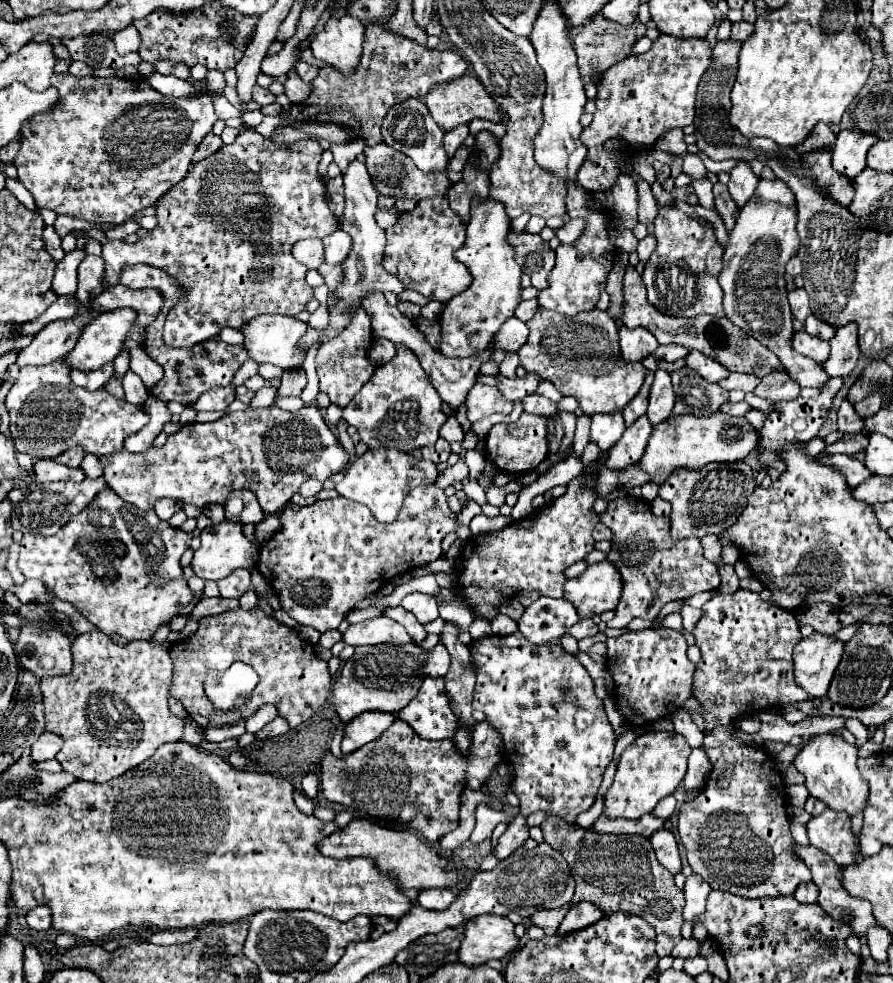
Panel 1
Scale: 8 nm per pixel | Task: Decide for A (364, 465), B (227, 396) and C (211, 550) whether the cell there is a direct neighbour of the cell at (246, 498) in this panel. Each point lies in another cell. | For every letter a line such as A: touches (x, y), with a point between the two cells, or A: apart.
A: apart
B: apart
C: touches (234, 520)

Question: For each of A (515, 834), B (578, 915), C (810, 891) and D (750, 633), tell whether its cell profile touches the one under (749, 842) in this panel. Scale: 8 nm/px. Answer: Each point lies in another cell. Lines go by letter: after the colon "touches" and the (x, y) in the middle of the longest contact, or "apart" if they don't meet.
A: apart
B: apart
C: touches (800, 884)
D: touches (719, 725)

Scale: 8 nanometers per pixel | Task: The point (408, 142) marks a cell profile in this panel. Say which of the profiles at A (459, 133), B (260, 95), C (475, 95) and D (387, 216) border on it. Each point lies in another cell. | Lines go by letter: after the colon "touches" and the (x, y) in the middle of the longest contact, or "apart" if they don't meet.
A: touches (444, 147)
B: apart
C: touches (431, 116)
D: apart

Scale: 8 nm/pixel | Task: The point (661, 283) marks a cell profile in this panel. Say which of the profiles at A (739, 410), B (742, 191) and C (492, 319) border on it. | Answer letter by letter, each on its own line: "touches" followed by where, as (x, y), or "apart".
A: apart
B: apart
C: apart

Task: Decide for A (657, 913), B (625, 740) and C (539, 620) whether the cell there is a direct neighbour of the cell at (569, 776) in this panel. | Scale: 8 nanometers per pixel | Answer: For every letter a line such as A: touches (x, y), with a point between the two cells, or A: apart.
A: touches (560, 817)
B: touches (613, 748)
C: touches (534, 643)

